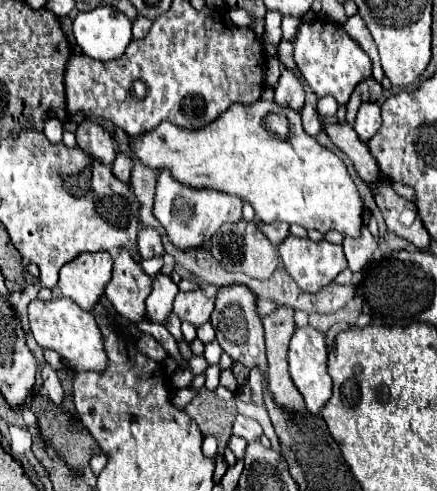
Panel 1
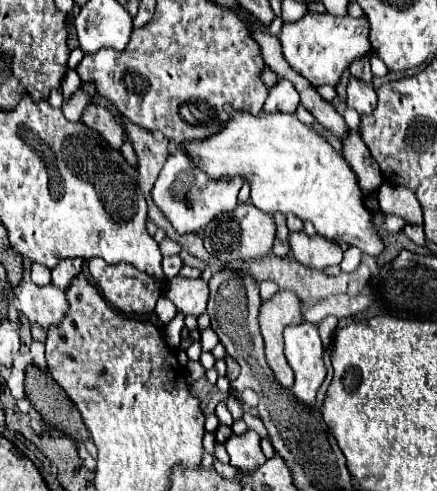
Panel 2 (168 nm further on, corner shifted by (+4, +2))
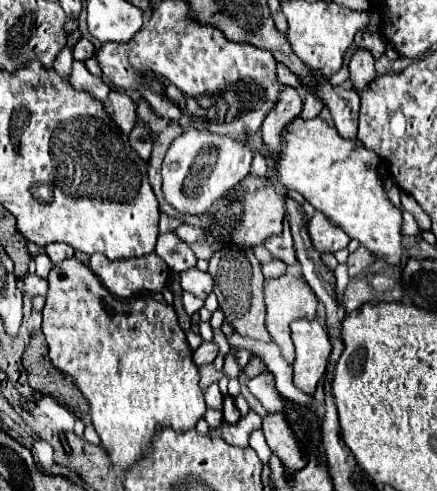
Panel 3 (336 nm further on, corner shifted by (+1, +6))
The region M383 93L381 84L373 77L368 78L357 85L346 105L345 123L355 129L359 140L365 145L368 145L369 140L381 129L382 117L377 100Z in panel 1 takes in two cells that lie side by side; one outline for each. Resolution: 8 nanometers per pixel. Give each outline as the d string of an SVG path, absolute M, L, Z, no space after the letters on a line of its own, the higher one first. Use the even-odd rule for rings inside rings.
M372 78L363 80L357 85L352 96L350 97L349 103L346 105L347 108L347 123L348 126L353 127L355 124L355 119L357 118L357 113L361 105L364 102L374 103L381 98L381 95L384 93L384 88L381 84Z
M364 102L358 110L353 126L361 143L368 145L369 140L379 132L381 126L382 117L379 104Z

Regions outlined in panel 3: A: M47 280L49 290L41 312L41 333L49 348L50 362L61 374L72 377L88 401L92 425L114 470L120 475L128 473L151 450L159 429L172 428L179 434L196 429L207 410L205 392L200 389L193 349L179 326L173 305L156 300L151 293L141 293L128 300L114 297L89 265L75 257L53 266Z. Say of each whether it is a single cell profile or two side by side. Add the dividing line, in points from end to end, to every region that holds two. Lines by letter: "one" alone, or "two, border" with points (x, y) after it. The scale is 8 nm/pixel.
A: one

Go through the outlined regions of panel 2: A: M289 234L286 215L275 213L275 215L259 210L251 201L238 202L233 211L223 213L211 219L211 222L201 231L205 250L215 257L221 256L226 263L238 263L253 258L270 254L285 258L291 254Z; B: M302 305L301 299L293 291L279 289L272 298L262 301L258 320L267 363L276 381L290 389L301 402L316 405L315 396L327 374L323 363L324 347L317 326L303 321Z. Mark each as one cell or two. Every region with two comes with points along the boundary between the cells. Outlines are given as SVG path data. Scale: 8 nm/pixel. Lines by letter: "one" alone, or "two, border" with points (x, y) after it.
A: two, border (274, 215), (275, 232), (273, 245), (270, 249), (271, 252)
B: two, border (303, 322), (290, 324), (283, 331), (283, 352), (293, 372), (293, 381), (290, 389)

